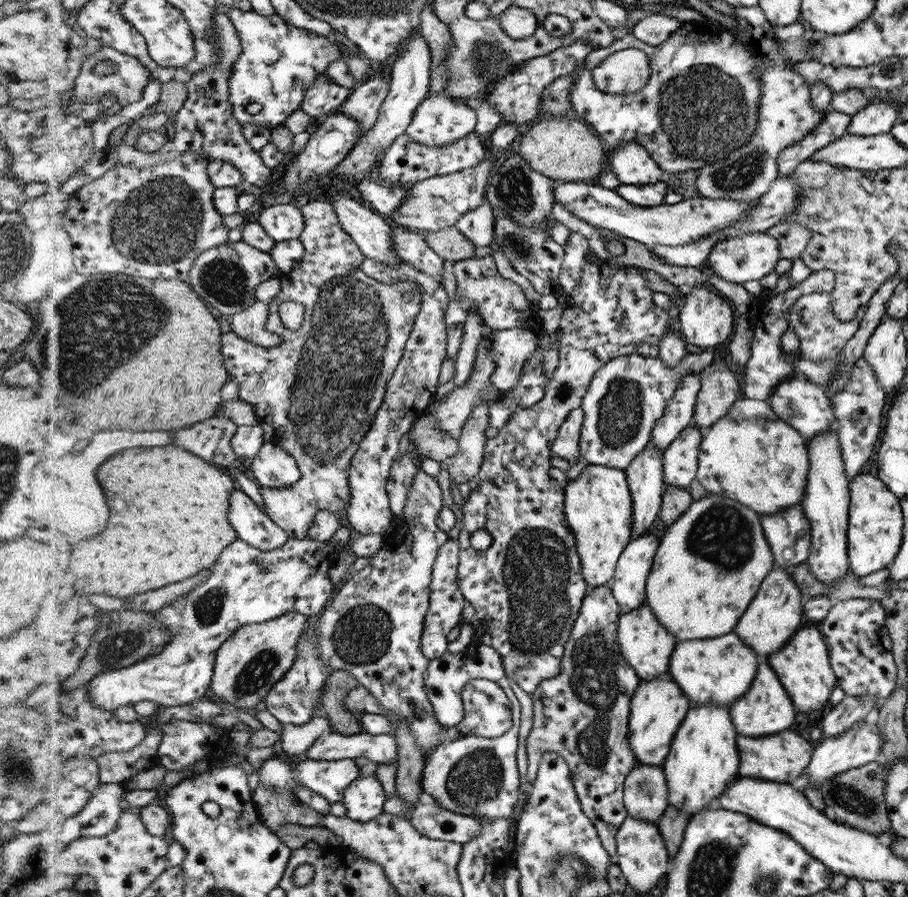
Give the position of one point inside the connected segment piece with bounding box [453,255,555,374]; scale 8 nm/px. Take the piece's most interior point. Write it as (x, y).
(502, 303)

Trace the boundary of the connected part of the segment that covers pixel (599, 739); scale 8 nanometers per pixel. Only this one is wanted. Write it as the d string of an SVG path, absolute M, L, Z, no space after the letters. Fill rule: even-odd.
M610 583L593 588L583 601L584 610L580 610L563 652L560 675L543 681L532 696L536 710L526 741L527 780L530 784L536 780L544 752L559 754L569 766L583 813L596 827L614 865L618 865L618 832L629 816L623 798L624 781L638 764L629 745L631 698L642 679L626 662L619 645L622 610Z

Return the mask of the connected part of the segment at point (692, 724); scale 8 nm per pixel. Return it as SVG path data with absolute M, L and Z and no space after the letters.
M722 705L695 706L688 714L688 722L680 726L676 742L671 742L672 754L668 753L668 762L663 762L663 771L667 778L670 807L683 810L692 817L701 810L718 807L717 798L723 795L731 782L740 777L738 730L731 718L730 708Z

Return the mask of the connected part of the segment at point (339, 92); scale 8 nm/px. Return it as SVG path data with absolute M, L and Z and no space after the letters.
M326 74L319 76L303 98L302 108L309 114L314 122L319 121L340 106L351 94L351 89L338 86Z

